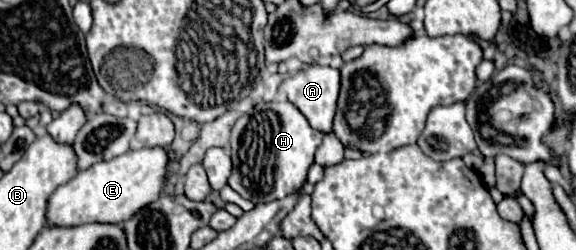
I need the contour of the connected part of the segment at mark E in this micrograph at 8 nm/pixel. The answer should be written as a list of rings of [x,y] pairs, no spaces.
[[[144,147],[138,151],[126,151],[120,157],[100,161],[98,165],[92,165],[86,171],[78,171],[78,175],[72,181],[58,187],[48,201],[48,223],[54,225],[82,225],[90,221],[124,223],[130,217],[134,217],[140,209],[154,203],[162,195],[166,181],[168,181],[168,153],[164,147]]]

